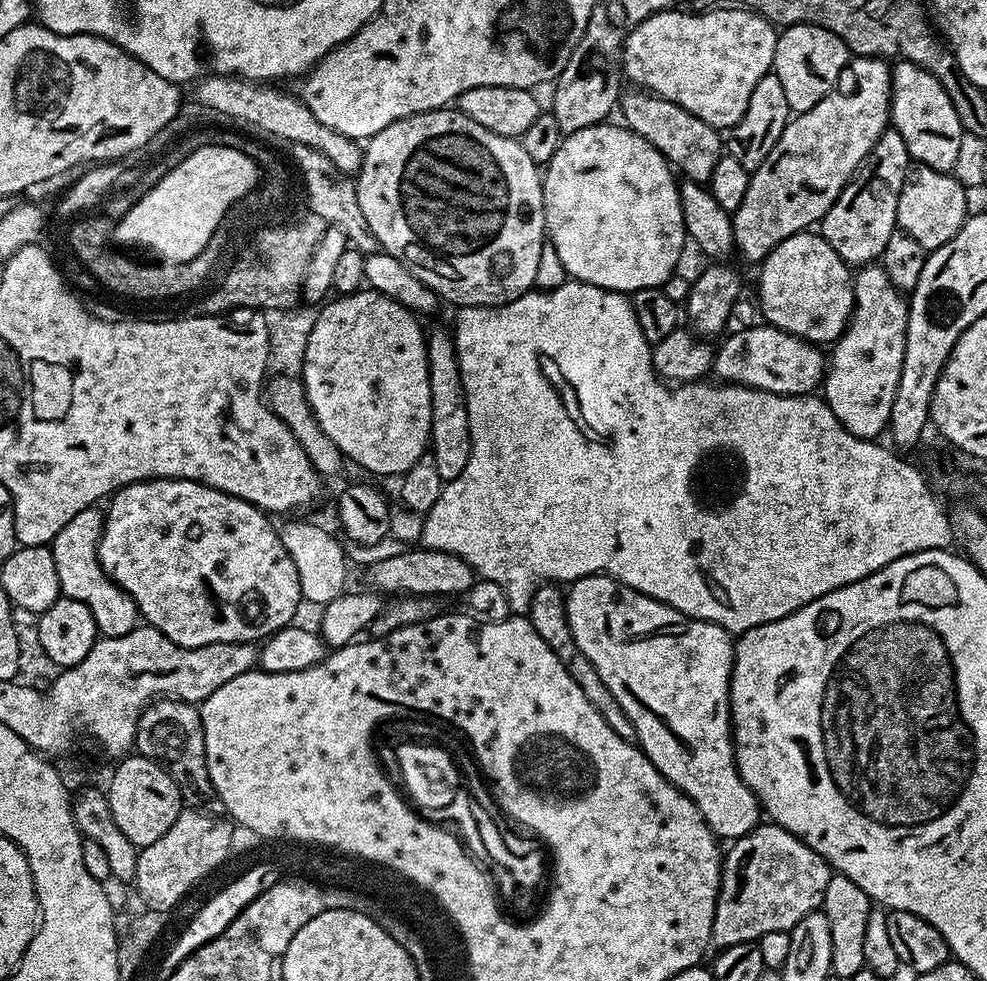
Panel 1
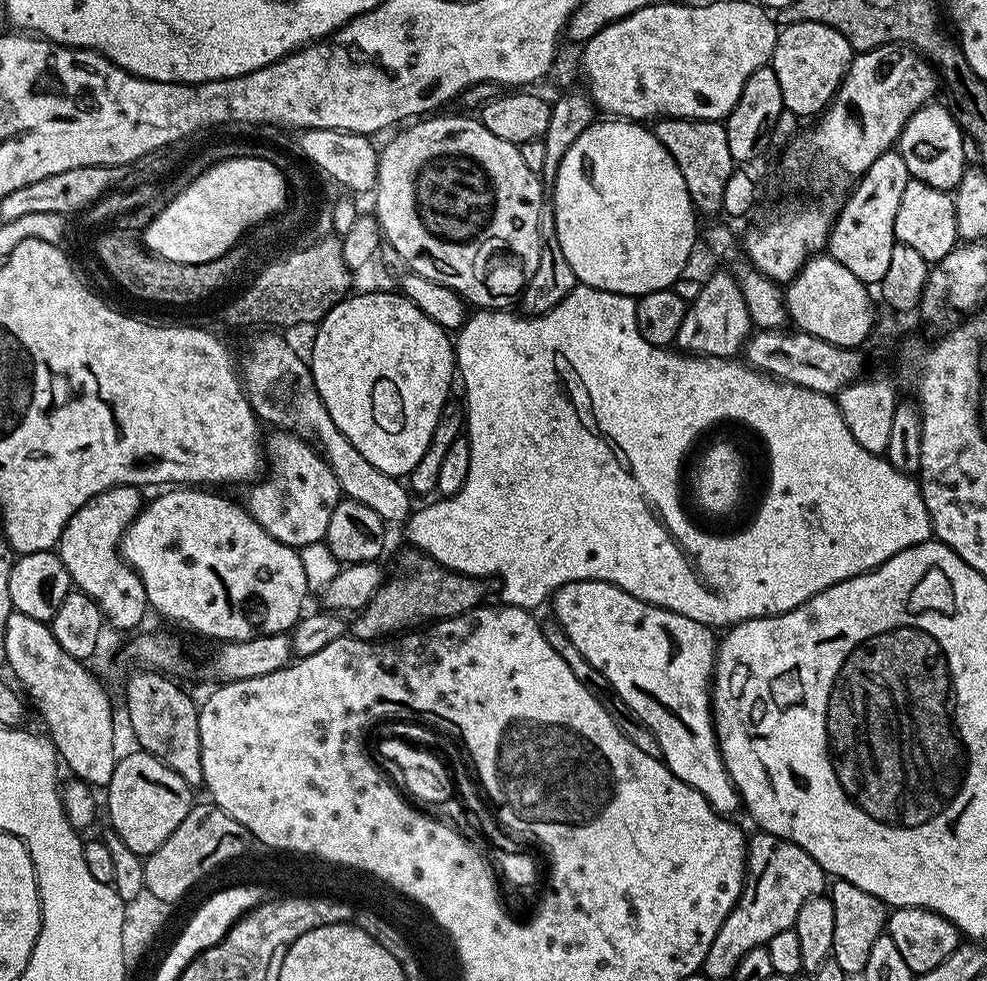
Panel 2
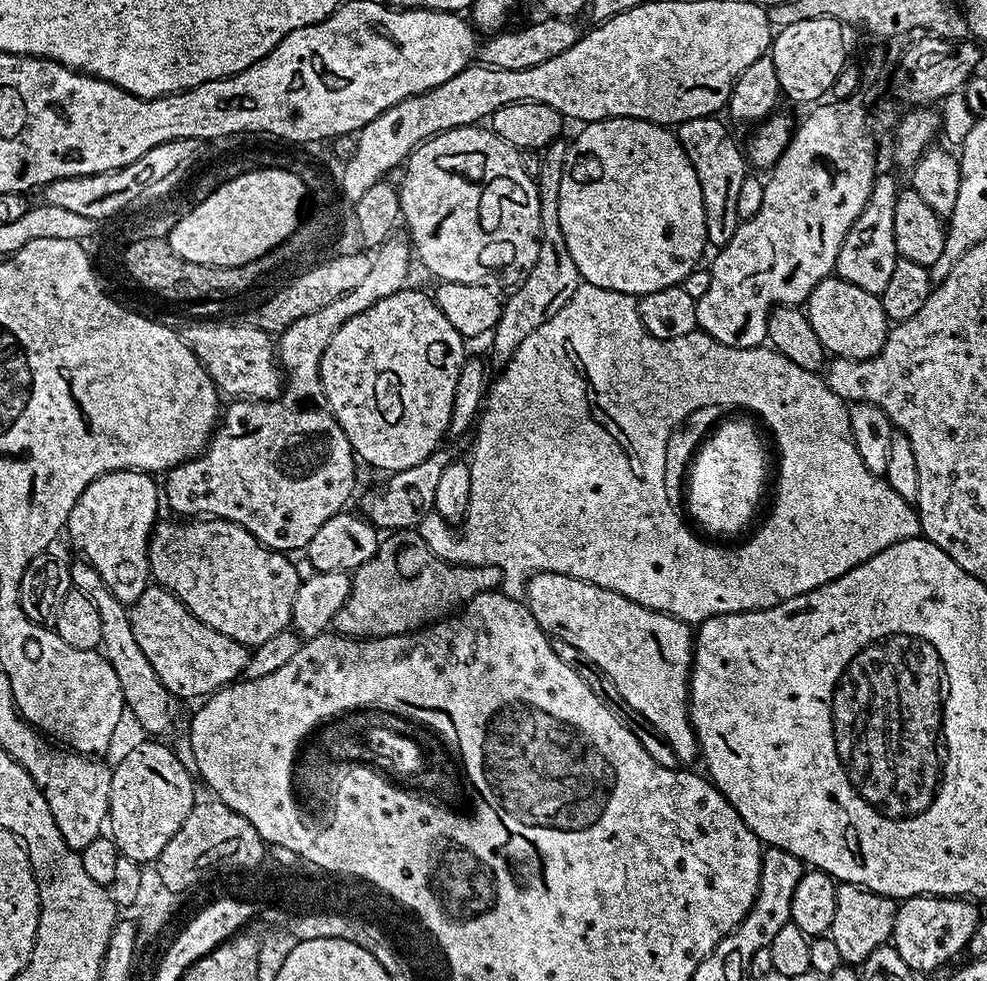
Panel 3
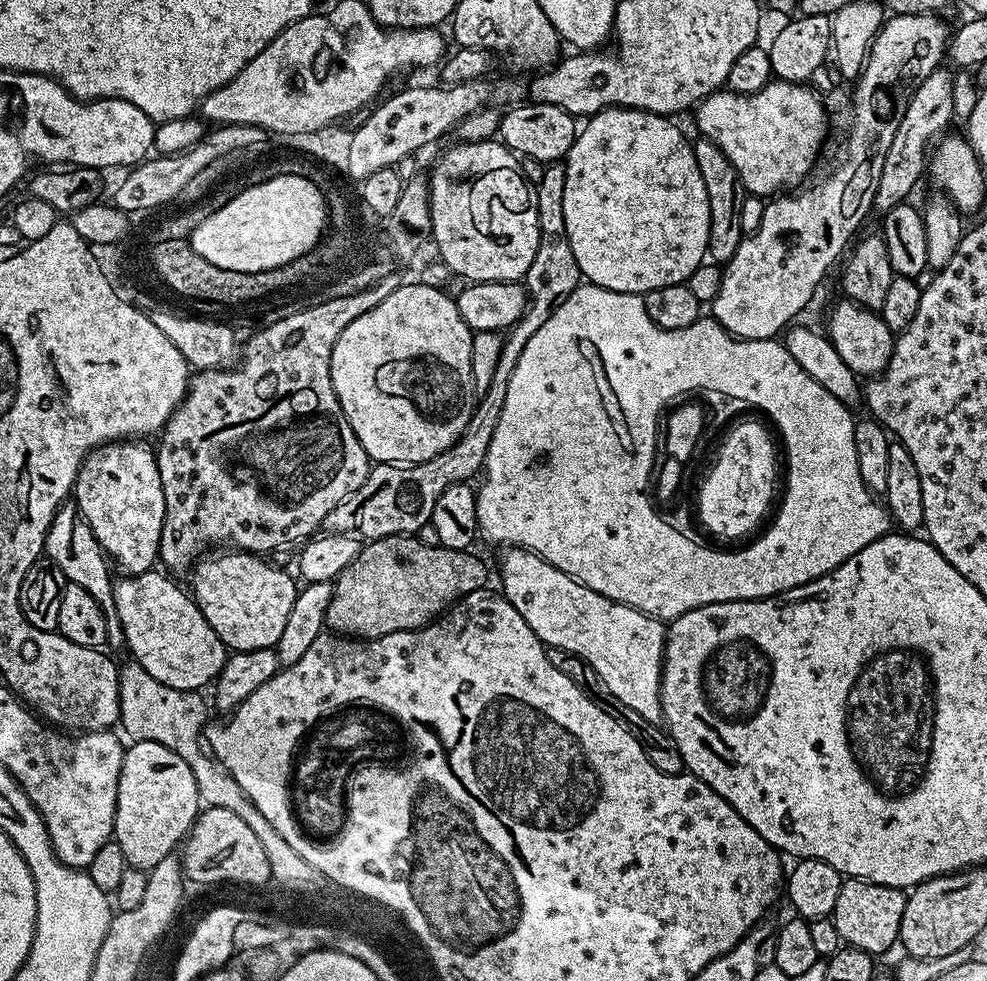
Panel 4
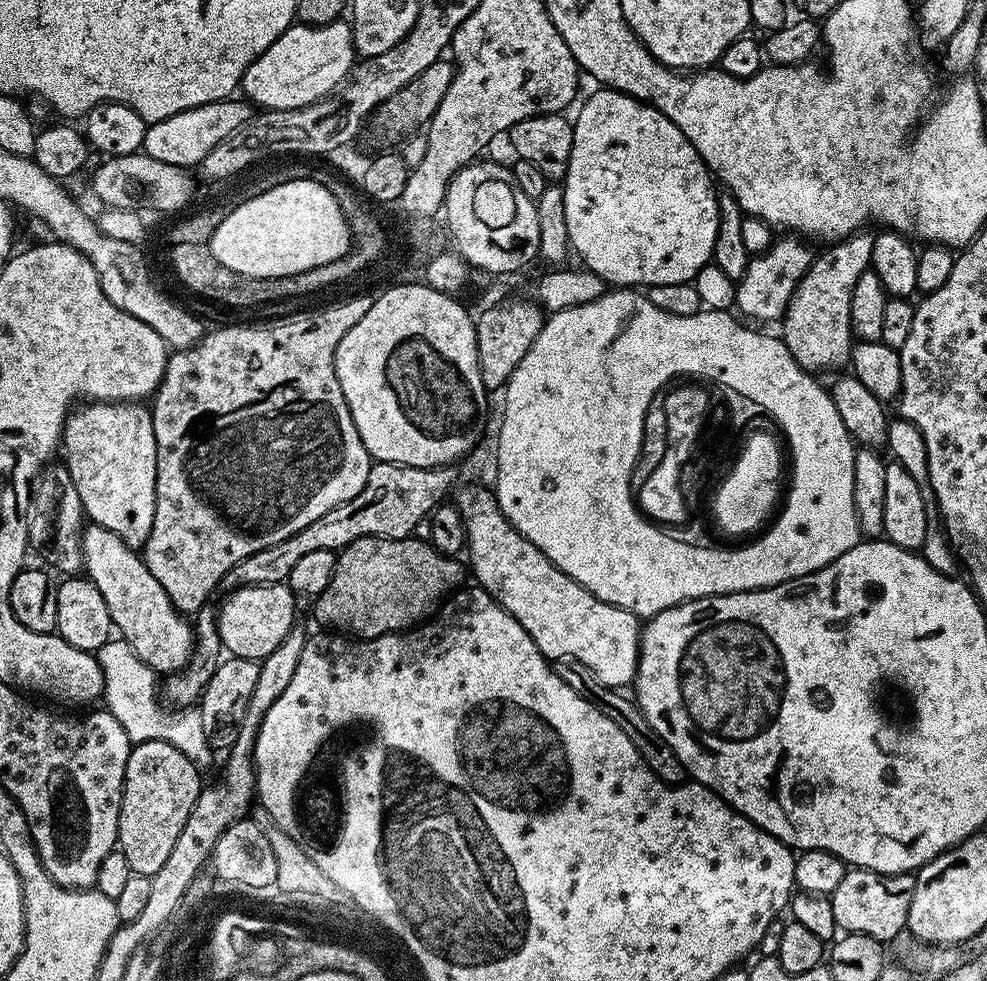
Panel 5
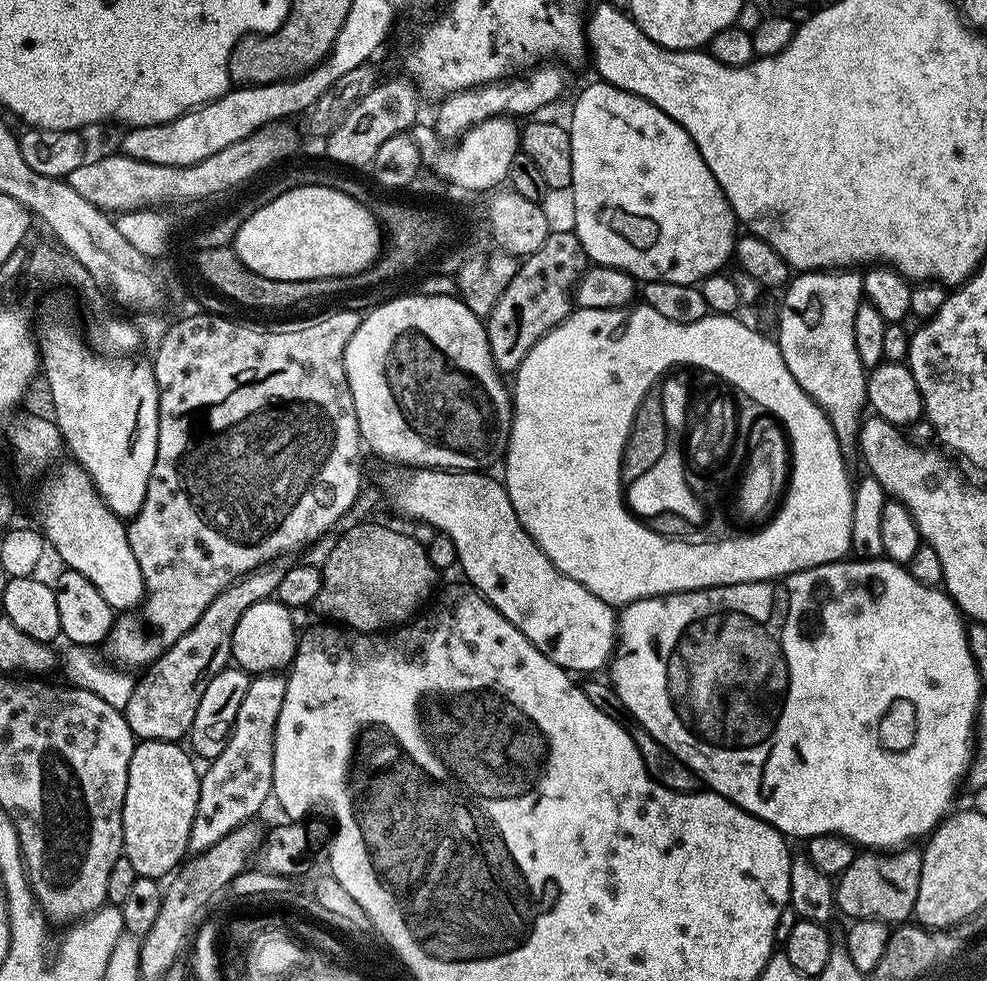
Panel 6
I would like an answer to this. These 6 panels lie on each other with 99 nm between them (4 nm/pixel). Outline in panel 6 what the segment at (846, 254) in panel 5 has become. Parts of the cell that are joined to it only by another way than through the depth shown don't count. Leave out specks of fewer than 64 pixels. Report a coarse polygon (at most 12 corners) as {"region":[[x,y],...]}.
{"region":[[793,275],[775,342],[845,454],[868,372],[854,346],[863,275]]}

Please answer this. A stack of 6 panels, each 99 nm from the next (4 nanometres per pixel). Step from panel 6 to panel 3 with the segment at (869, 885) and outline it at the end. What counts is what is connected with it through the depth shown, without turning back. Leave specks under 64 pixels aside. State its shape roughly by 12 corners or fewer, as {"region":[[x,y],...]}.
{"region":[[837,883],[830,935],[845,965],[891,941],[897,901]]}

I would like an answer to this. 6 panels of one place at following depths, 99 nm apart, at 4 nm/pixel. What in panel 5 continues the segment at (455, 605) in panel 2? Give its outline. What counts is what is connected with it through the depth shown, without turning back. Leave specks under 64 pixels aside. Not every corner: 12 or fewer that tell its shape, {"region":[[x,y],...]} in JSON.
{"region":[[358,538],[314,600],[362,640],[415,628],[465,583],[431,542]]}

